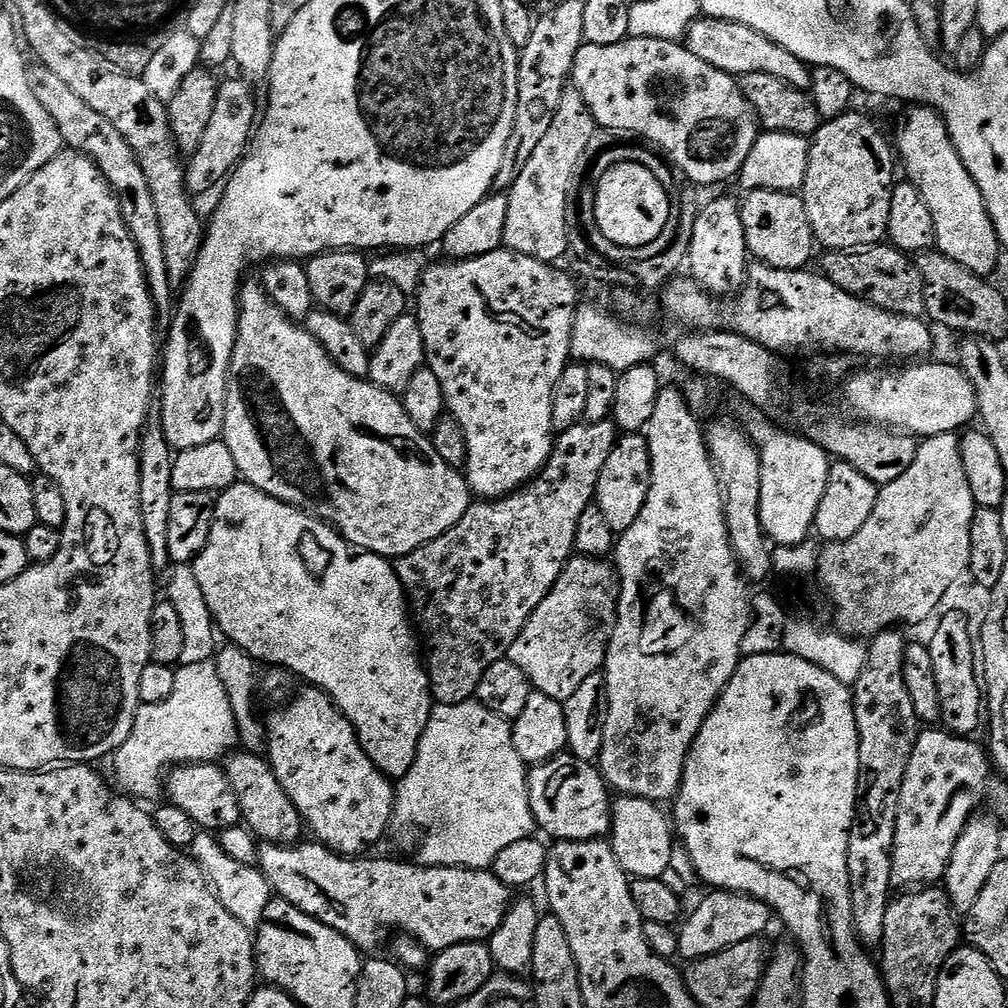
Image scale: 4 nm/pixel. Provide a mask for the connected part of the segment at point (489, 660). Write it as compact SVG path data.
M611 419L594 424L581 422L570 426L570 430L559 433L555 437L552 456L535 480L525 484L517 492L511 492L510 495L504 496L501 500L472 503L462 519L450 530L446 530L446 534L426 542L418 550L401 556L395 561L396 577L400 579L400 585L404 588L406 603L415 623L418 625L419 635L422 637L422 648L426 653L428 685L432 687L432 699L436 704L461 704L473 699L478 690L478 682L482 682L482 674L486 674L486 670L490 670L490 666L494 666L494 662L507 657L510 646L514 646L518 634L522 634L526 622L532 617L534 610L538 610L542 598L546 598L546 594L552 592L552 588L558 582L558 578L564 573L565 566L568 565L569 560L574 555L578 522L581 520L586 506L590 506L596 499L598 474L602 474L602 466L606 466L606 458L610 458L610 450L614 450L617 439L618 429Z

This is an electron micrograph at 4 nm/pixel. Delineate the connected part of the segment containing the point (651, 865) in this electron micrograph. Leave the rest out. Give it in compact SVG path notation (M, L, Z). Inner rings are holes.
M623 794L612 803L610 843L619 865L633 879L663 879L672 867L674 828L667 813L659 808L655 801Z

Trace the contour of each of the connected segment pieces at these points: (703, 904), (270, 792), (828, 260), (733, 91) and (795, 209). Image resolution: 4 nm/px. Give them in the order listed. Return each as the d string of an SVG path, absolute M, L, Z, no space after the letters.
M712 890L700 900L700 905L692 913L683 917L678 931L679 959L684 962L710 958L710 954L718 954L730 946L738 946L738 942L746 942L763 937L768 923L774 920L774 913L758 898L743 896L740 892L721 892Z
M236 750L227 757L223 765L230 786L240 803L240 819L243 827L249 828L257 840L265 844L291 846L305 839L306 825L298 806L290 802L290 794L282 790L282 782L274 774L271 764L263 755L255 756L252 752Z
M881 242L873 247L857 250L855 252L825 251L823 275L828 277L834 286L842 286L846 294L854 294L874 306L878 306L887 312L902 314L903 316L924 316L926 306L926 294L922 294L922 274L918 274L913 257L907 252L900 252L897 248Z
M629 38L618 42L614 46L594 46L585 42L574 58L570 80L574 87L582 94L582 98L586 98L586 106L590 106L590 114L594 114L597 125L601 129L609 128L612 132L633 132L636 136L645 136L649 140L649 142L647 141L649 145L657 144L662 151L668 152L669 157L667 156L667 159L677 169L680 167L688 175L685 177L697 186L703 186L703 184L724 184L728 179L731 178L732 180L738 177L743 168L743 162L749 157L750 150L754 147L756 137L762 132L760 121L756 118L756 112L752 108L752 103L742 94L737 77L727 76L722 70L702 62L702 58L694 58L694 54L690 54L687 46L674 40L662 42L654 38L638 38L637 40Z
M758 189L747 193L740 205L746 246L753 261L778 270L807 269L812 260L814 237L806 206L796 192Z

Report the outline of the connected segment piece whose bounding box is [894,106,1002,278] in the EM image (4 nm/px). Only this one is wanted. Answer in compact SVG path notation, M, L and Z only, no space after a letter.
M912 106L907 111L896 140L894 136L894 144L902 161L903 175L904 172L908 175L905 176L907 183L922 194L922 202L926 202L926 210L930 210L930 218L934 218L935 247L946 254L946 258L958 262L958 266L966 266L975 276L991 277L991 272L1000 264L1002 249L978 182L970 178L970 170L966 170L962 158L958 158L944 119L932 108L923 106Z

